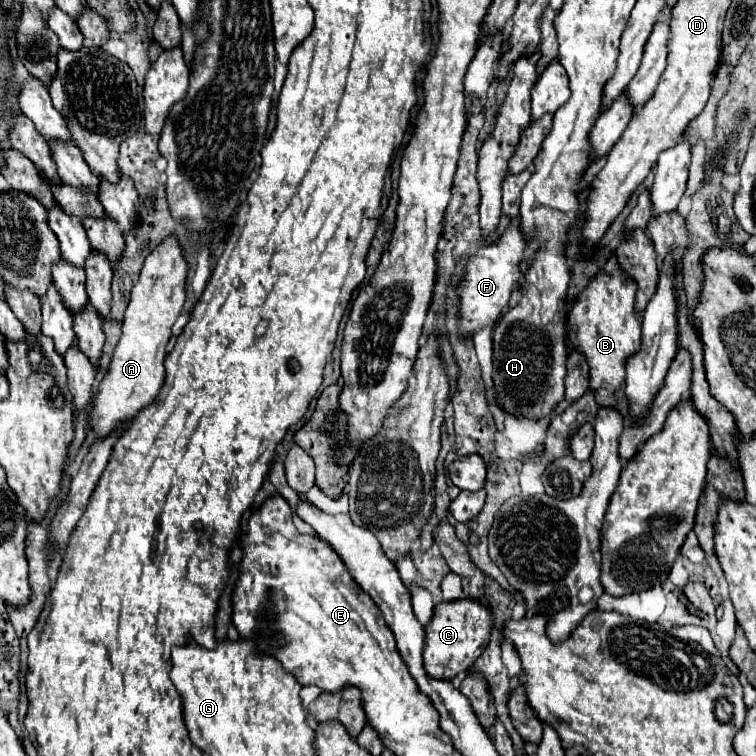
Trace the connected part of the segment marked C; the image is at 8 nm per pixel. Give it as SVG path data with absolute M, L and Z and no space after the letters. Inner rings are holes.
M471 598L437 604L431 622L425 626L423 644L425 672L429 676L435 676L435 680L453 680L457 674L467 672L489 644L491 620L493 614L489 606L483 606Z

